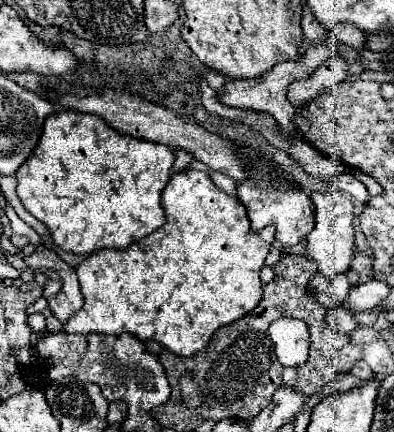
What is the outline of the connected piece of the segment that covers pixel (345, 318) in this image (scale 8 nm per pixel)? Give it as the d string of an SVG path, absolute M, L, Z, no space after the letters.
M337 306L335 310L329 310L329 312L327 312L327 324L329 324L333 330L343 332L343 334L351 334L351 332L359 326L357 318L355 318L349 310L345 310L343 306Z

